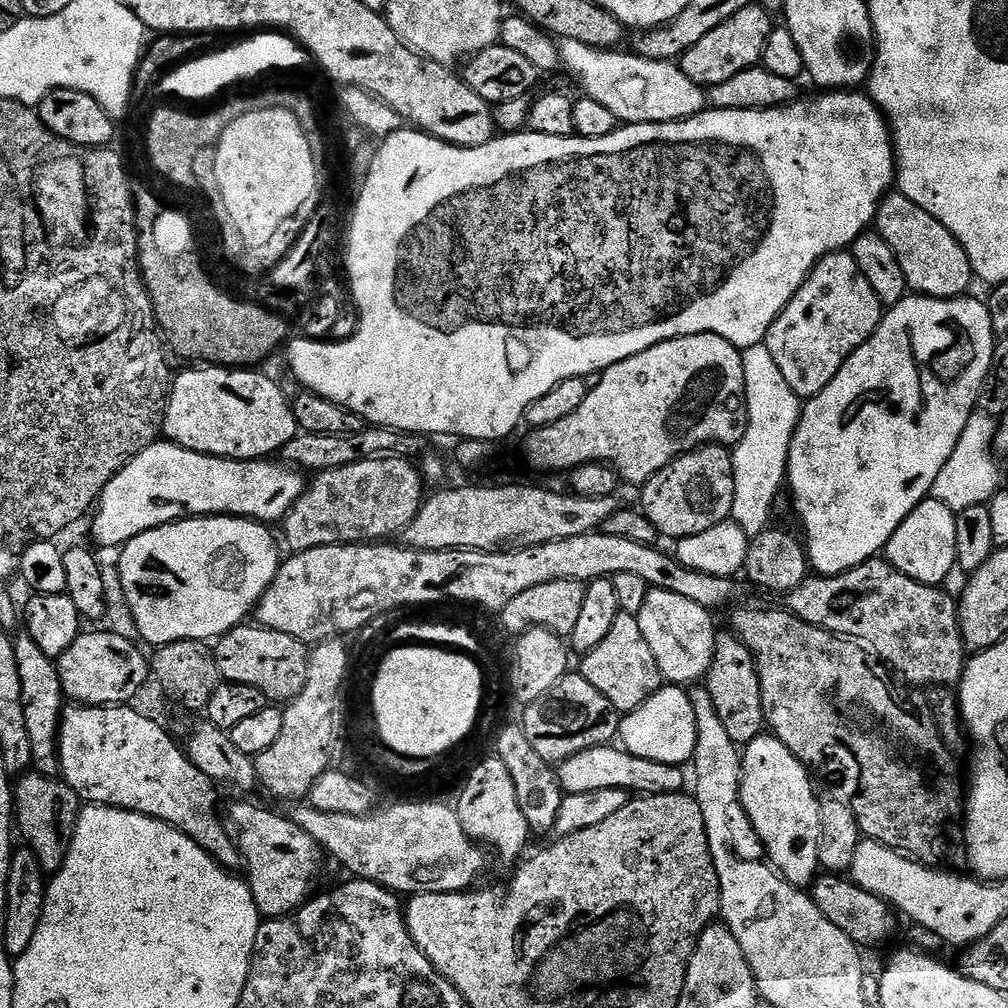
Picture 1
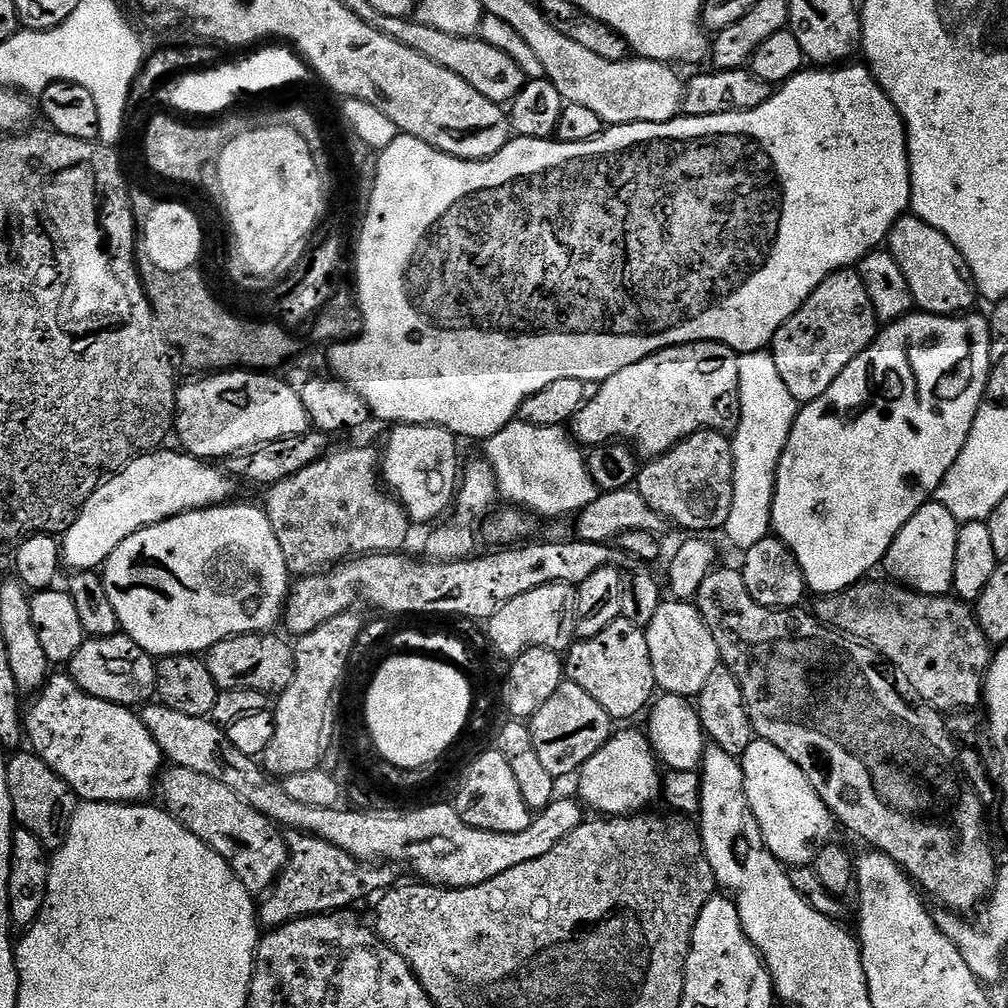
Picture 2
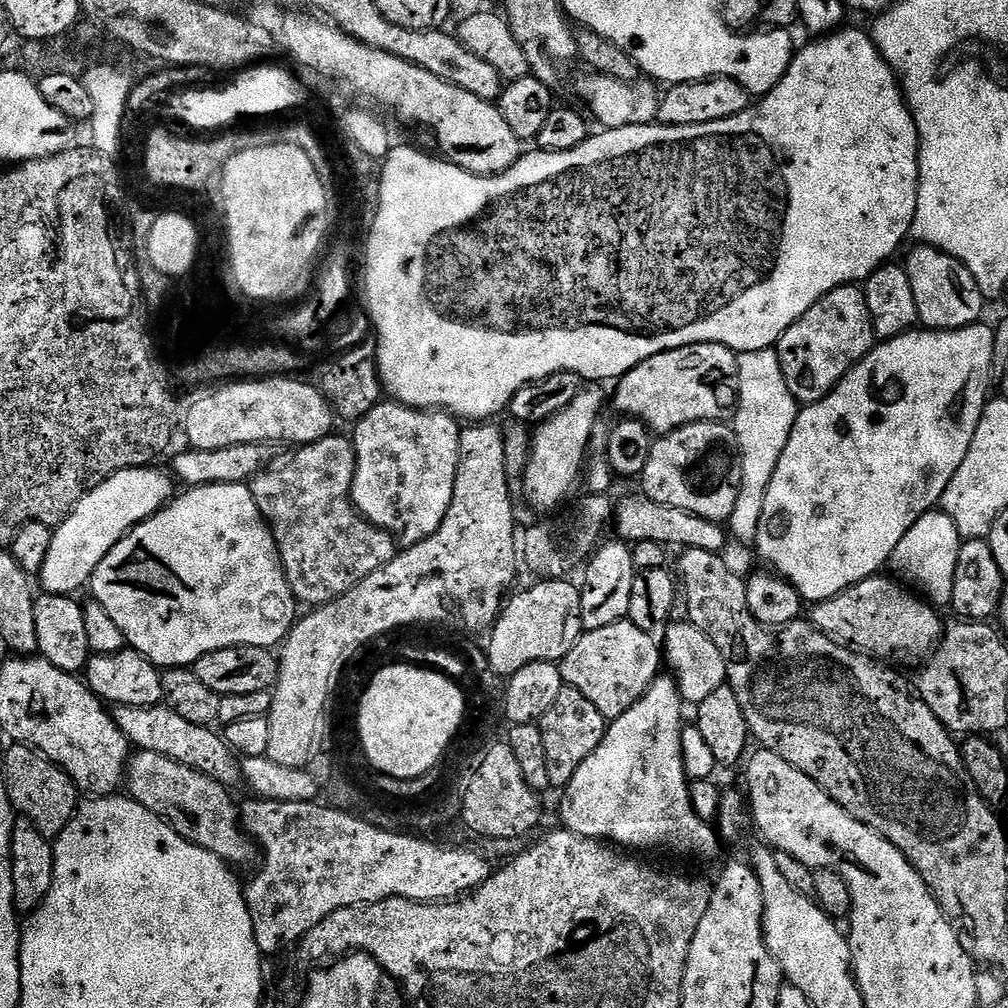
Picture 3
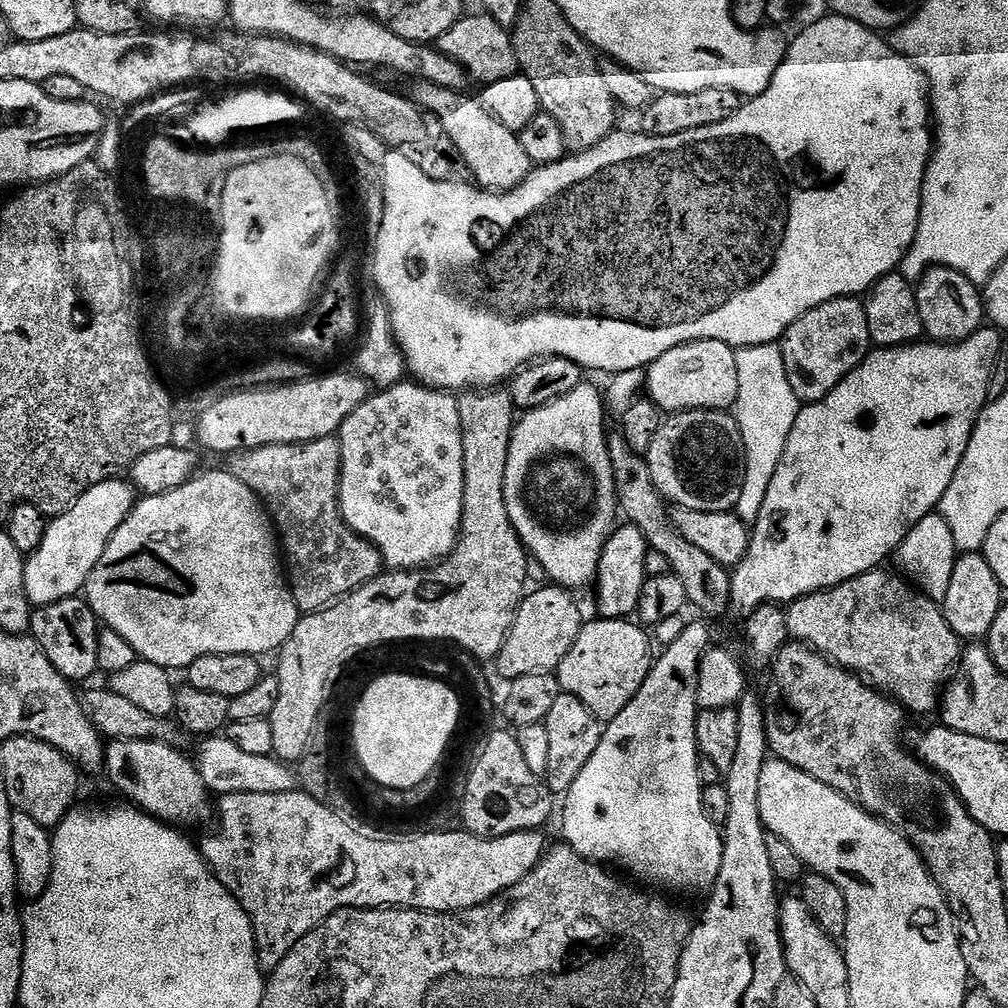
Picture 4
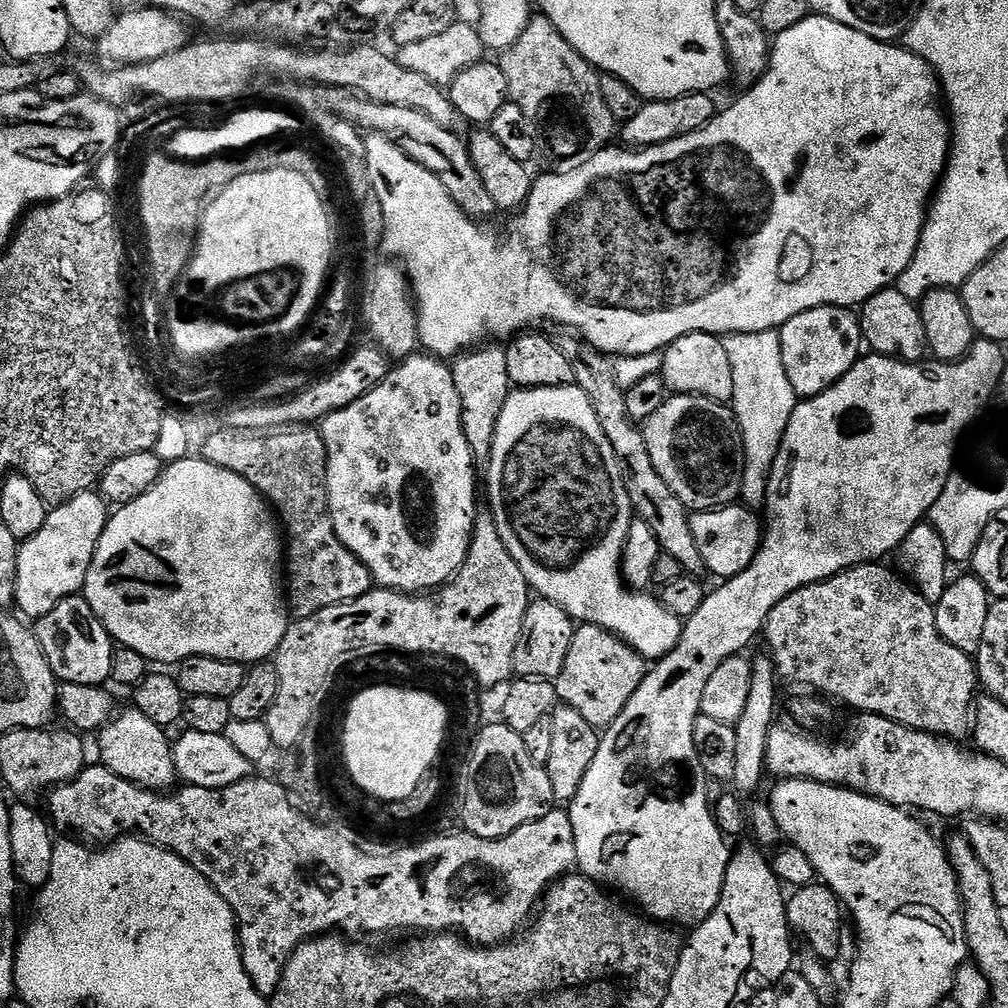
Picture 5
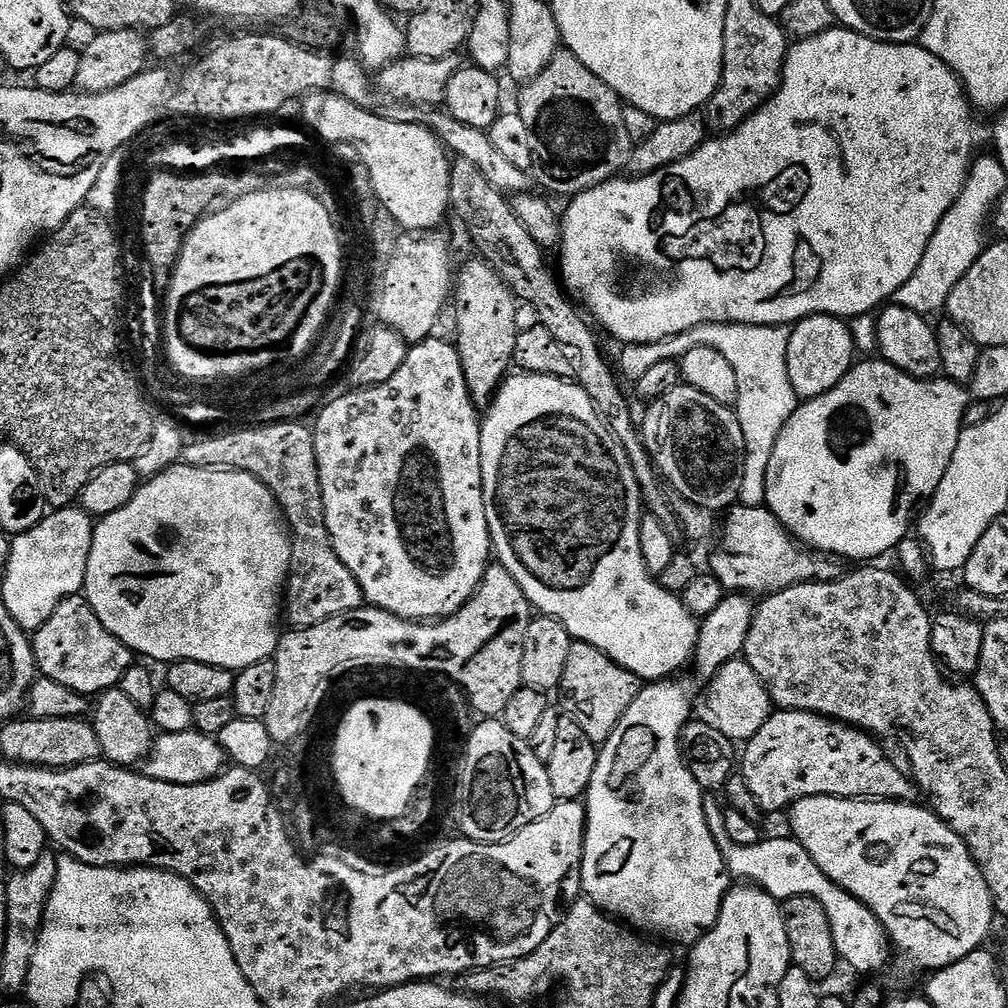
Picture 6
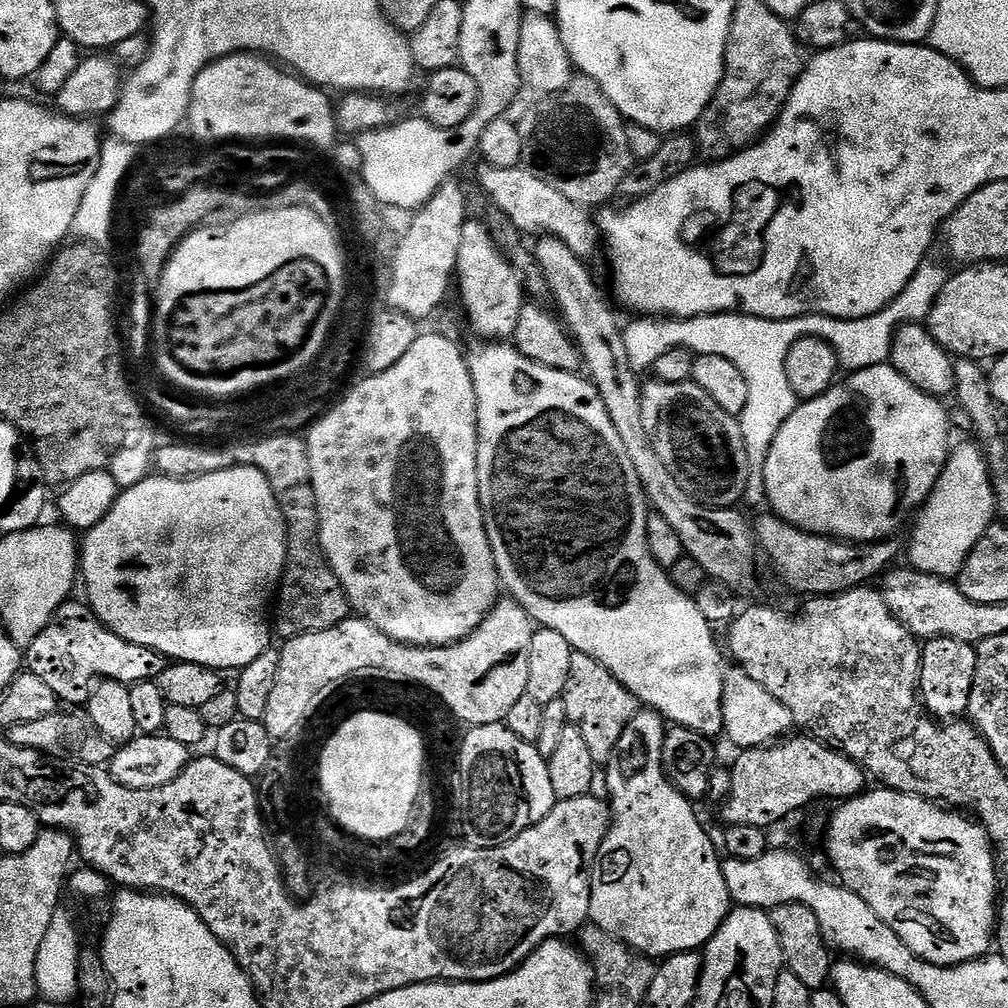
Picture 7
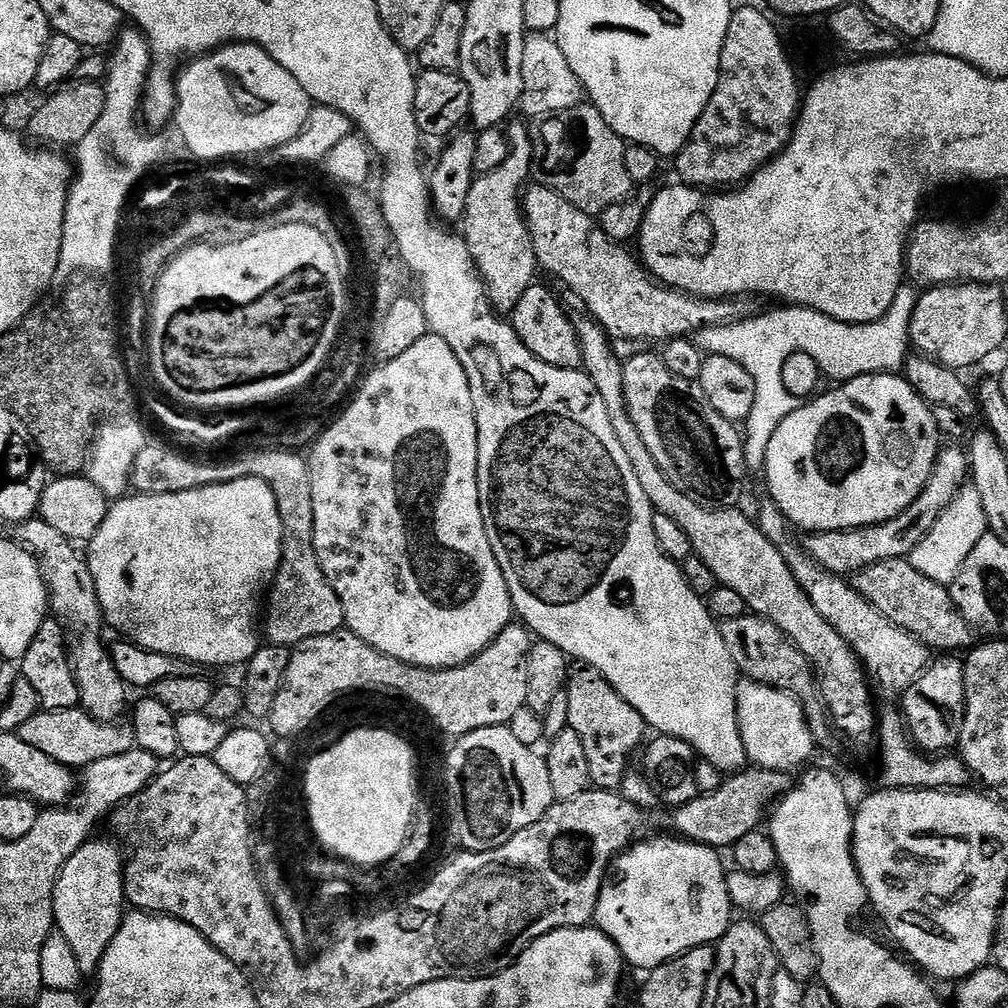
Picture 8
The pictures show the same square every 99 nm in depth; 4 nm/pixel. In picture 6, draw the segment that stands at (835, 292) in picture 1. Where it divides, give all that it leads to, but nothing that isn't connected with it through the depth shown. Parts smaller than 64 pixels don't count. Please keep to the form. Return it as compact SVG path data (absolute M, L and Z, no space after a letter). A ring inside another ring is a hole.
M808 316L804 320L797 320L791 325L788 334L788 345L786 346L786 384L790 389L793 397L799 398L801 401L813 400L822 394L826 394L830 390L834 390L834 386L838 386L838 382L842 382L842 378L846 378L846 374L852 369L854 361L857 359L858 353L856 343L852 337L851 327L839 316Z

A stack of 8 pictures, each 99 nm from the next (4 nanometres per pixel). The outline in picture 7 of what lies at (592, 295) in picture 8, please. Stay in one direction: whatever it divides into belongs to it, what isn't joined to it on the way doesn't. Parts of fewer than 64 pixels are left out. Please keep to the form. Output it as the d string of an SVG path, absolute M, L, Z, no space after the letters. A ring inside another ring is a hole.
M481 163L480 184L484 192L509 216L511 227L521 234L536 232L545 236L557 236L574 254L581 258L589 258L599 249L602 237L593 213L578 202L570 202L566 194L554 190L550 182L542 182L531 167L495 168L487 163Z

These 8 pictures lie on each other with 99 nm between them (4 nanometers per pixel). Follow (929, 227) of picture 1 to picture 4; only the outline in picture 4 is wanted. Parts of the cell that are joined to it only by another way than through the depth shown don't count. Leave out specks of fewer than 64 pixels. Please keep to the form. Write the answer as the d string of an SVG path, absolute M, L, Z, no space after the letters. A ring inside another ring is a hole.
M932 268L915 285L918 298L918 314L922 314L922 326L924 336L929 341L941 344L957 344L959 340L965 340L973 336L985 323L984 298L981 289L970 278L958 274L958 270L949 268Z

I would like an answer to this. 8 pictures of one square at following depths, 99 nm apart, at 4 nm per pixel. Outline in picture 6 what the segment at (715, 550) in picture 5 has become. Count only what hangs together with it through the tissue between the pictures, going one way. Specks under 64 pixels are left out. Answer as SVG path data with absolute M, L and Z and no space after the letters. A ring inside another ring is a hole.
M736 506L725 516L728 517L725 520L723 517L722 531L718 536L720 545L717 546L710 565L712 576L722 582L725 593L760 592L759 595L765 597L799 584L830 582L845 575L845 565L839 559L805 548L784 529L782 522L778 522L778 518L766 506Z

